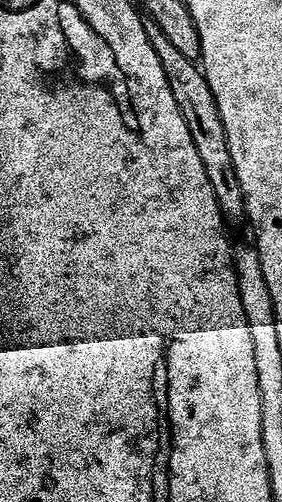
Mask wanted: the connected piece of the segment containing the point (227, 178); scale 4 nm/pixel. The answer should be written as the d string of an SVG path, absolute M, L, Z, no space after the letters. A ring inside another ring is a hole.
M148 16L142 17L141 23L155 48L155 56L159 56L159 64L163 64L163 72L167 76L167 84L171 84L171 96L175 96L175 104L179 104L179 112L183 112L183 121L191 131L191 141L199 152L199 160L203 160L203 168L207 172L207 180L211 180L211 188L215 192L215 200L221 209L226 223L242 221L245 218L245 201L243 188L239 188L239 176L235 176L235 164L231 161L231 148L227 148L227 132L223 128L223 120L219 116L219 104L215 104L215 96L211 92L211 84L207 84L207 76L194 59L183 56L175 44L171 44Z

